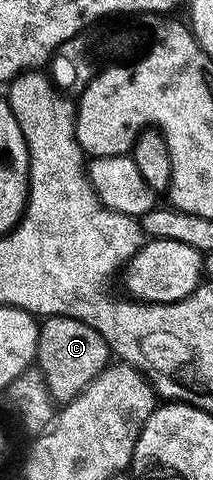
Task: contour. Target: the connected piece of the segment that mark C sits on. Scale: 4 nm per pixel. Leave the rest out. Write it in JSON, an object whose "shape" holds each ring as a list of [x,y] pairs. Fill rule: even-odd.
{"shape":[[[48,316],[40,323],[37,368],[43,373],[52,401],[66,402],[77,398],[77,394],[84,392],[108,367],[107,356],[109,349],[105,338],[101,338],[93,326],[85,326],[85,322],[77,318]]]}

